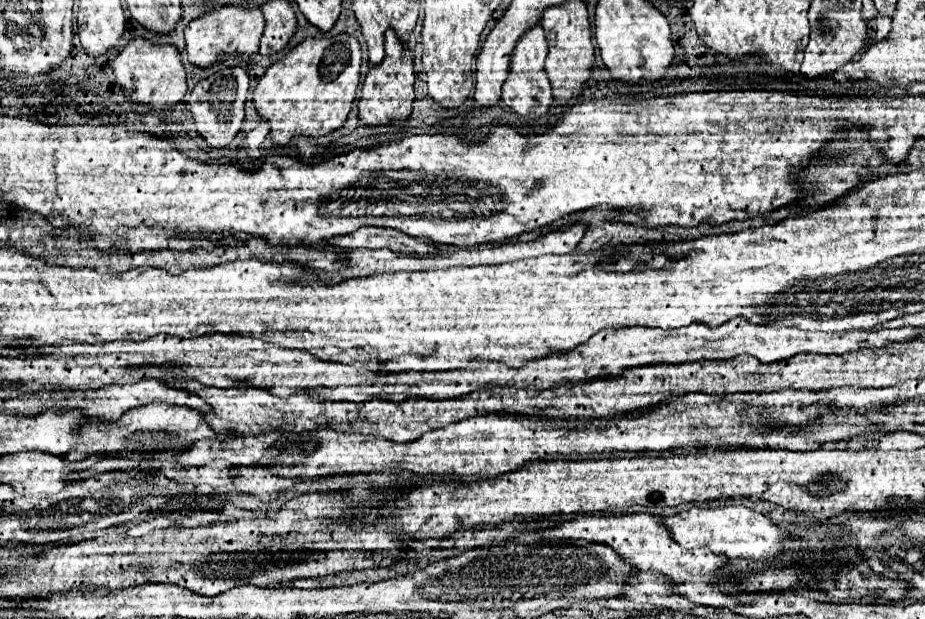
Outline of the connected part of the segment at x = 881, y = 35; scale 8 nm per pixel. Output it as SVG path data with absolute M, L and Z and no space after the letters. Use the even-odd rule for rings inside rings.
M880 17L877 18L876 21L876 29L875 29L875 40L881 41L887 37L888 32L891 29L892 20L889 17Z

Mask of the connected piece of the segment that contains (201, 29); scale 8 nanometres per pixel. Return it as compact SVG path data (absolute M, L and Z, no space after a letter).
M215 5L215 7L209 7L207 13L203 13L197 19L191 19L185 25L185 41L187 41L185 51L189 55L189 61L197 67L209 67L229 53L253 55L259 51L259 39L261 39L263 27L265 27L265 21L263 21L263 13L259 7Z

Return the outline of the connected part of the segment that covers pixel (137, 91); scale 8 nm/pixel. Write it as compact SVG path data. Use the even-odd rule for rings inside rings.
M135 37L117 53L111 67L123 93L131 95L131 101L135 103L149 103L155 109L165 105L173 107L175 103L183 101L183 95L187 91L185 69L175 45L155 45L143 37Z

